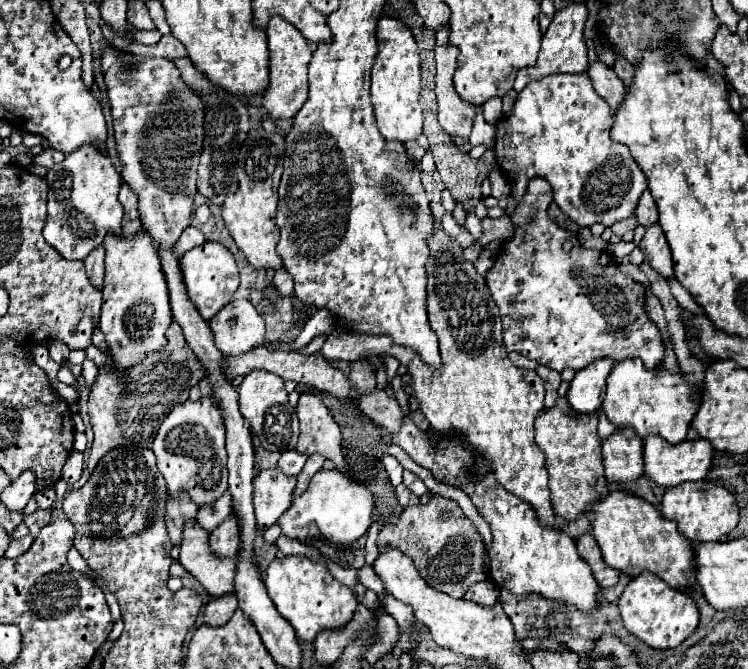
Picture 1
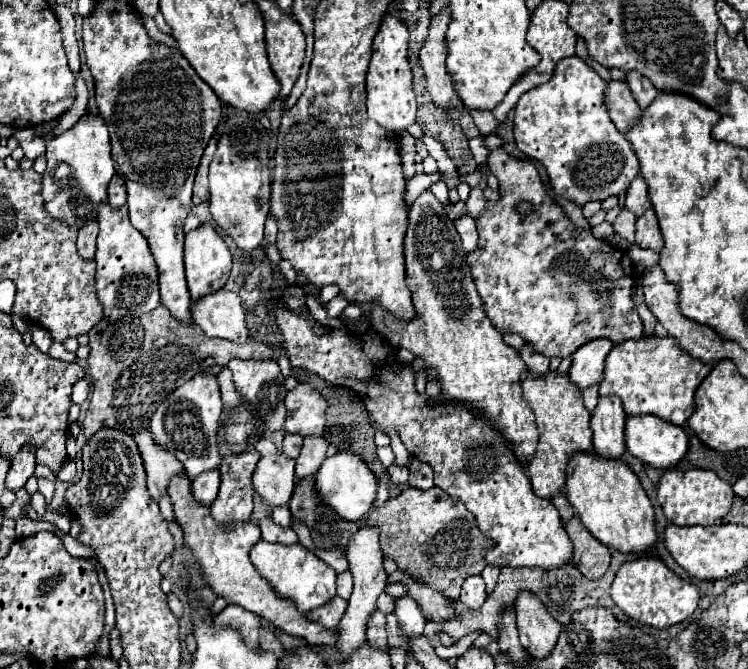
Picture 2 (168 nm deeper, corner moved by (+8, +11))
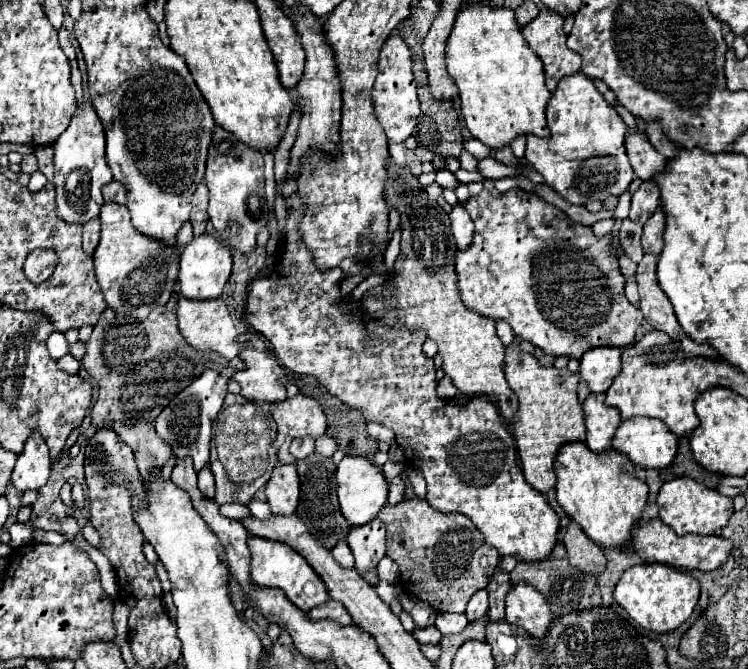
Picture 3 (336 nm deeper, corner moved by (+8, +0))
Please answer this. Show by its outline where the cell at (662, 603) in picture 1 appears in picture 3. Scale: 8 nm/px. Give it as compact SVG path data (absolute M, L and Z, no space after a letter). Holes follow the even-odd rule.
M642 563L630 567L618 581L614 589L614 601L622 605L628 615L648 631L668 633L678 629L694 611L700 595L698 581L674 567L660 563Z

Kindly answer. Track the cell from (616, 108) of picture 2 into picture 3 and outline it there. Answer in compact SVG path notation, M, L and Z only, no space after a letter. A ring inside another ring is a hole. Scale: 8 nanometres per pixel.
M628 129L626 135L626 153L634 173L640 179L652 179L660 167L664 167L664 155L660 155L650 143L648 137L640 129Z

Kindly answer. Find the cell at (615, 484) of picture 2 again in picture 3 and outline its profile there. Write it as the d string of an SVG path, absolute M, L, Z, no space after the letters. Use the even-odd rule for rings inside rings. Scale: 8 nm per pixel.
M580 441L568 443L560 449L554 471L558 475L556 483L556 495L560 507L570 515L572 521L576 521L582 531L600 547L626 547L632 541L632 527L642 519L642 511L648 499L648 487L640 479L636 479L632 461L622 455L620 451L612 449L612 455L592 455L588 447Z

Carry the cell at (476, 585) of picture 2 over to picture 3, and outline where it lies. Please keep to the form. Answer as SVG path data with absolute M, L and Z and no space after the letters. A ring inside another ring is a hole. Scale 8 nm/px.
M482 589L482 591L478 591L478 593L474 593L474 595L470 597L464 615L466 615L468 621L476 621L476 619L484 617L486 611L488 611L488 591Z

